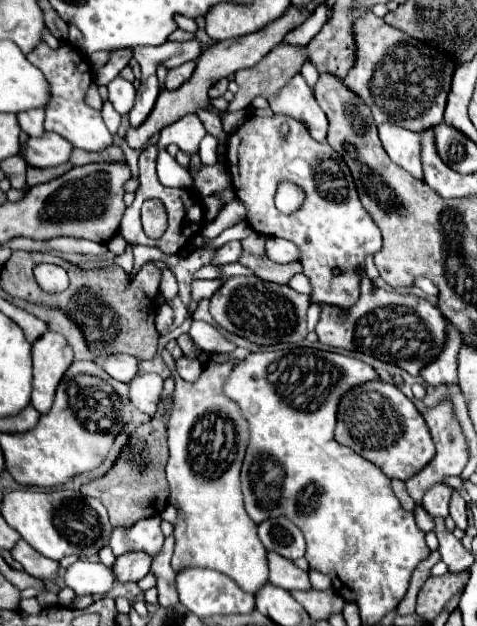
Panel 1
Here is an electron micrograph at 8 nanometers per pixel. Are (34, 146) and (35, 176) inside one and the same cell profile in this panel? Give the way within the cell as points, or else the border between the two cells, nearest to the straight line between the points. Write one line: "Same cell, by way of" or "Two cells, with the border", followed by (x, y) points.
Two cells, with the border (28, 166), (46, 169), (49, 167), (56, 167), (57, 165), (61, 165), (61, 163), (69, 162)

